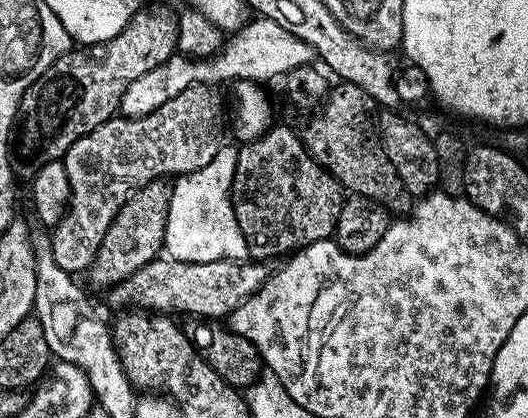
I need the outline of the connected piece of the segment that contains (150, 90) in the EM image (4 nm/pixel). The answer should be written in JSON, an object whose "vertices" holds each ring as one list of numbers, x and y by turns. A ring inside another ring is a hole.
{"vertices":[[257,16,232,33,224,41,223,50,217,55,194,58,175,54,167,58,167,62,155,66,155,70,147,70,143,78,135,78,135,82,131,82,131,86,127,86,123,94,119,112,125,118,146,116,159,110,163,102,171,102,175,94,183,94,183,90,196,84,221,86,224,80,262,82,261,80,269,80,272,76,284,77,287,72,295,70,296,67,313,64,314,60,314,50,311,46,307,46,307,42,283,30,279,22,271,22,271,18,266,16]]}

